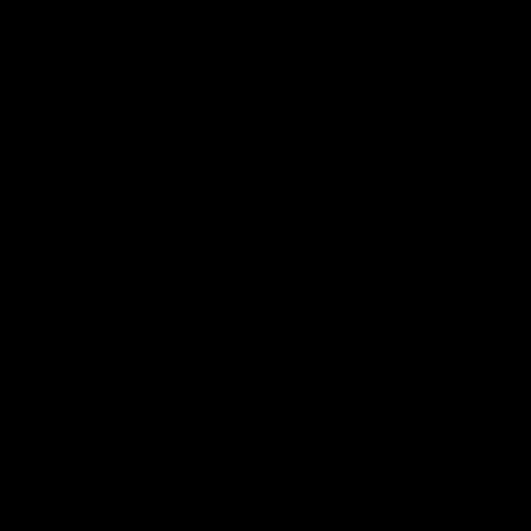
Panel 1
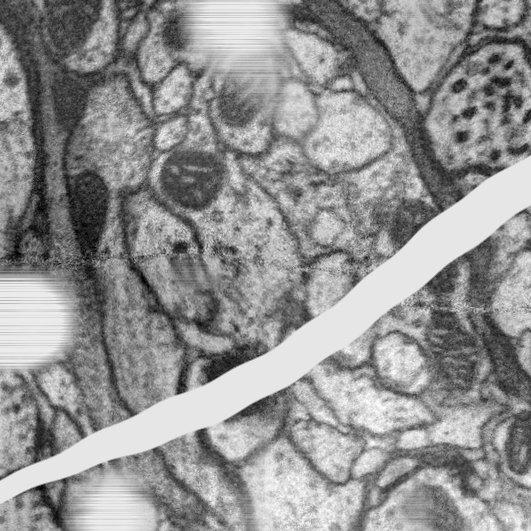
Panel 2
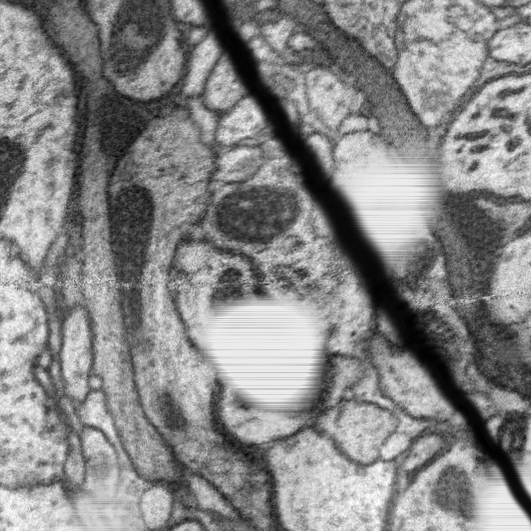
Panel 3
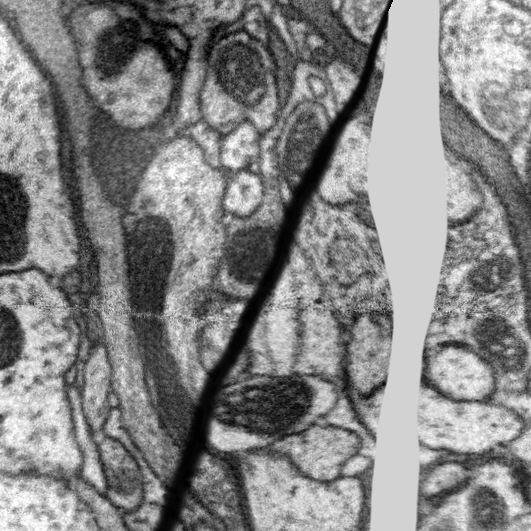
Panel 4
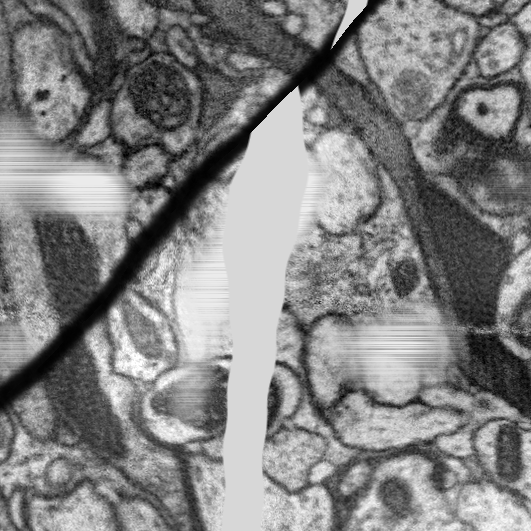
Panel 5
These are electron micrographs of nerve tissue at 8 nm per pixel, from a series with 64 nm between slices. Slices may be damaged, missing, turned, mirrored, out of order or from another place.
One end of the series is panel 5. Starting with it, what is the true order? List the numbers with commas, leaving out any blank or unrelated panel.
5, 4, 3, 2

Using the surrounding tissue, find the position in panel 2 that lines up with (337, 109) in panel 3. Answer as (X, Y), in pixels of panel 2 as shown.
(316, 64)

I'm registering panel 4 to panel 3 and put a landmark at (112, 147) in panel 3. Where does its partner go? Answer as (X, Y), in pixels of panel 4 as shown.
(116, 178)

